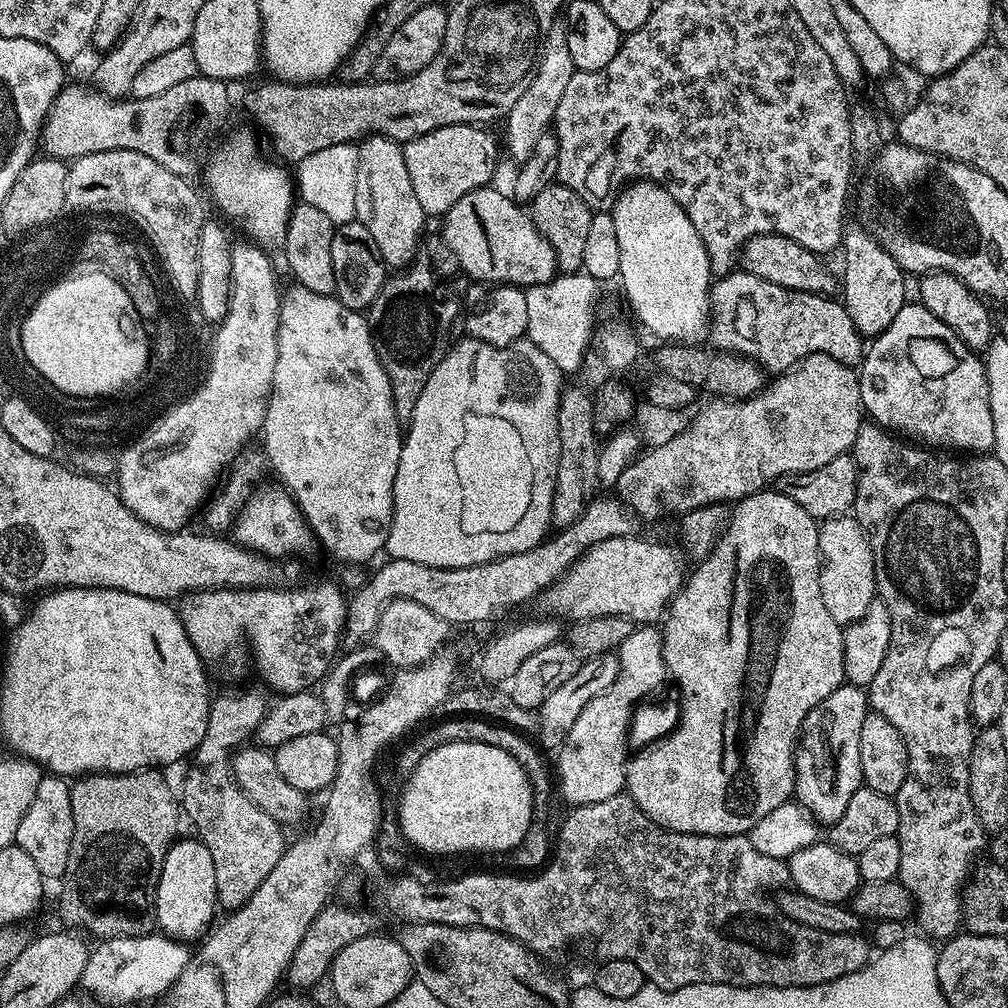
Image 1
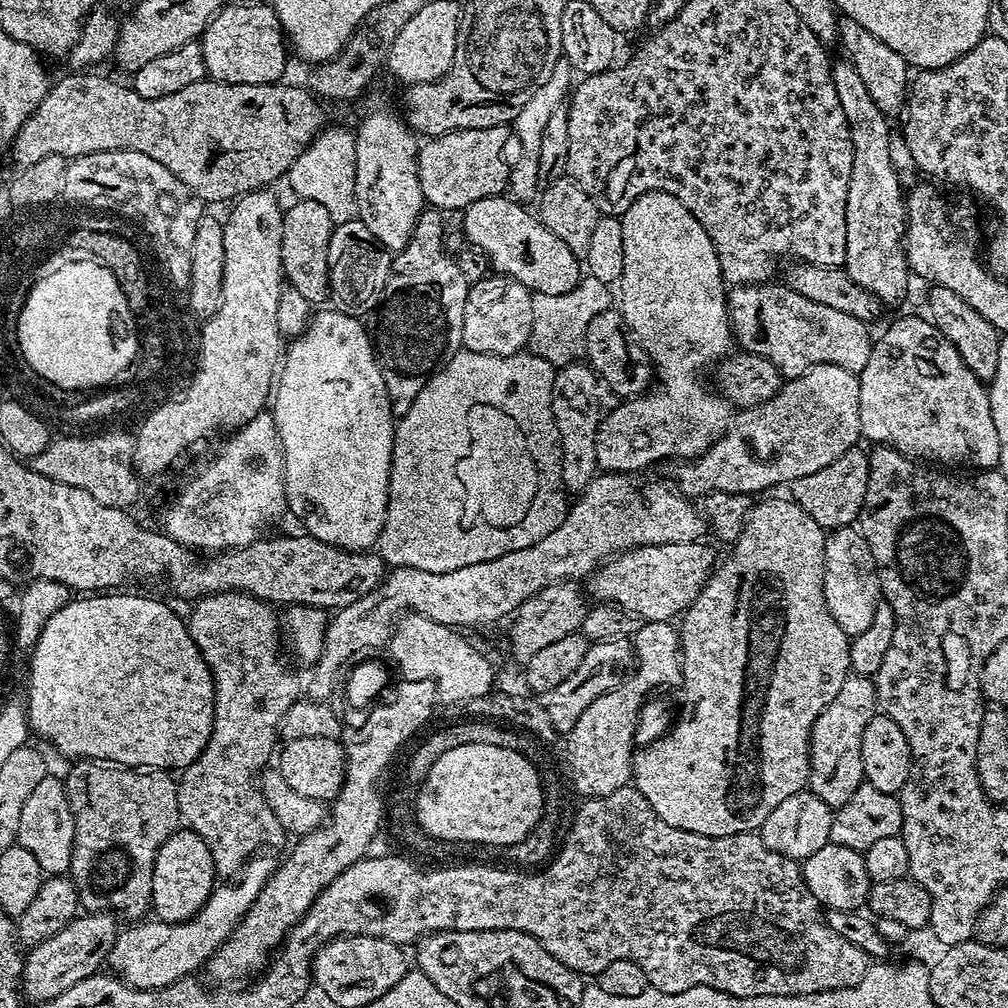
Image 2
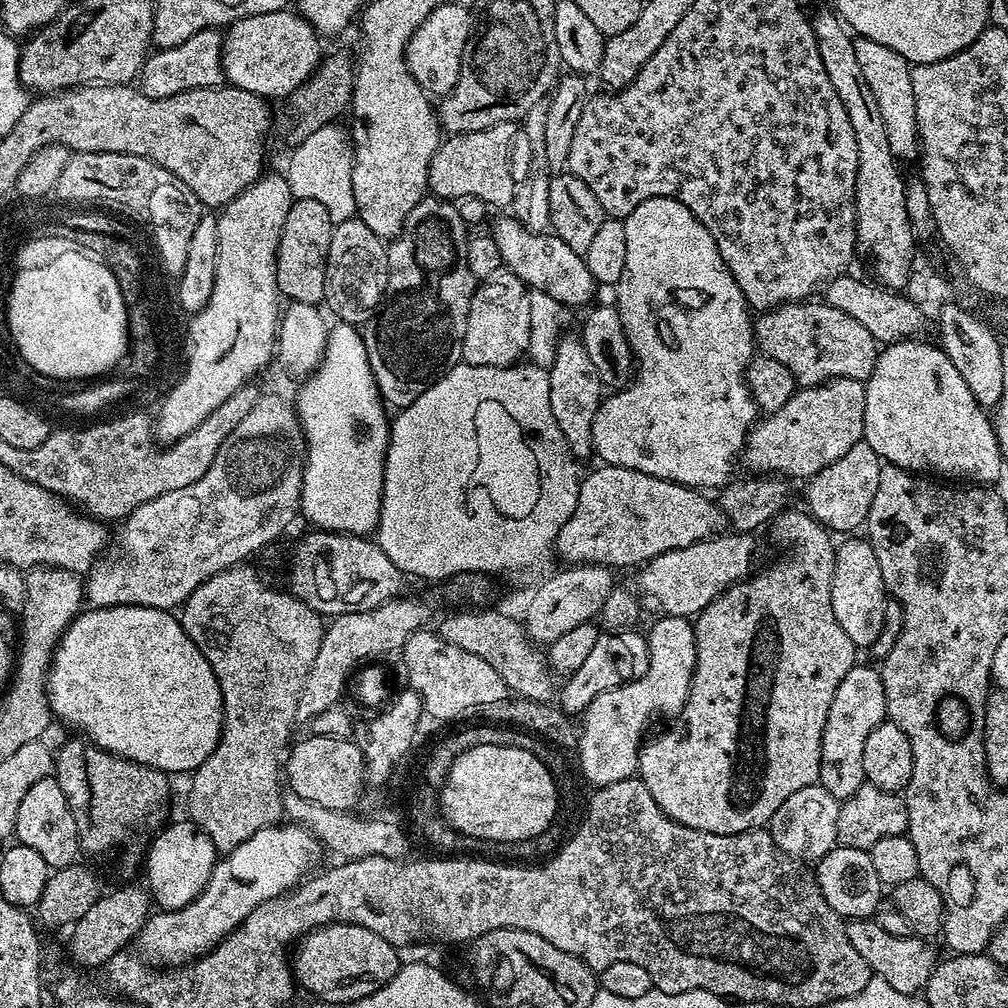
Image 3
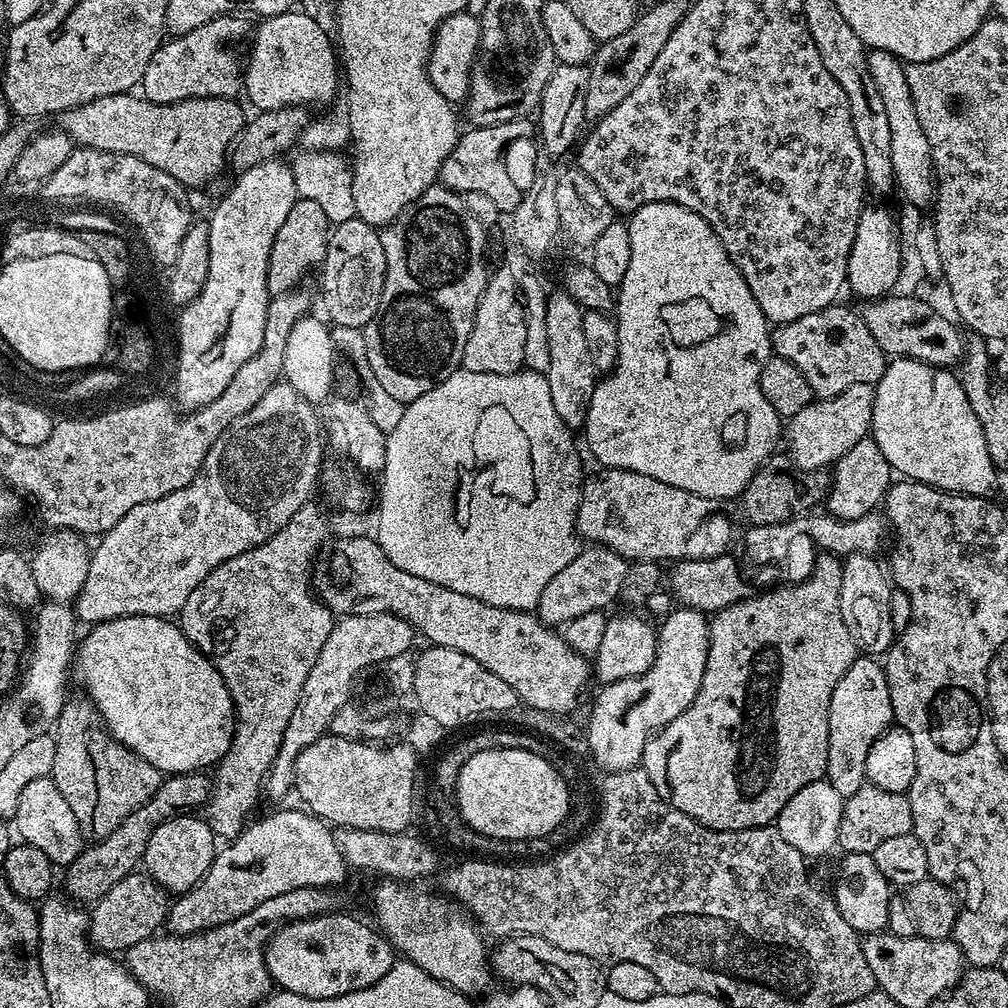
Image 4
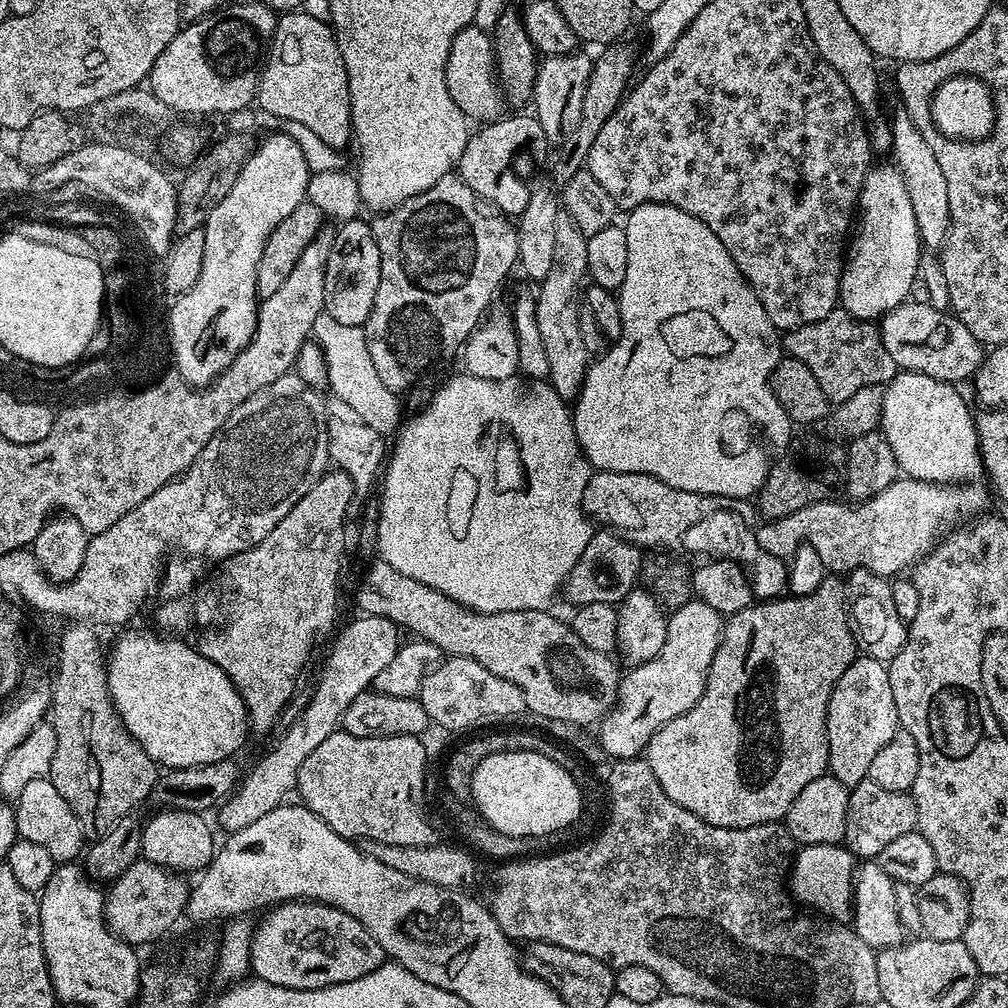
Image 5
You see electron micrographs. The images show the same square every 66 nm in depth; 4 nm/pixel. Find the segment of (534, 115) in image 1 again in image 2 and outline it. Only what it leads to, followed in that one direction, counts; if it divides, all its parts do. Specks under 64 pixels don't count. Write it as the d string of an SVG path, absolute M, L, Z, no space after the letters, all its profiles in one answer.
M561 58L552 67L550 78L546 78L546 82L542 82L542 86L538 86L538 90L534 90L534 94L530 94L530 98L522 106L522 110L518 110L514 121L514 144L520 147L520 153L516 156L516 164L514 160L510 168L511 199L521 202L537 199L538 184L536 188L536 182L539 183L542 178L538 166L538 150L542 146L542 134L546 131L546 122L550 122L554 110L558 110L565 103L574 84L572 76L574 77L574 70L569 66L567 60Z

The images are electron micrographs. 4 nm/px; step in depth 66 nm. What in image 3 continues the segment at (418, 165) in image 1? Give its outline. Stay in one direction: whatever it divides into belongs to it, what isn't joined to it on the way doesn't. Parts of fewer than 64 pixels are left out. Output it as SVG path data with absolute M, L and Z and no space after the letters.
M502 122L477 132L458 132L441 139L428 170L428 192L453 202L461 202L473 196L484 204L507 209L516 196L517 177L512 177L512 164L508 155L512 152L512 139L518 136L517 125Z

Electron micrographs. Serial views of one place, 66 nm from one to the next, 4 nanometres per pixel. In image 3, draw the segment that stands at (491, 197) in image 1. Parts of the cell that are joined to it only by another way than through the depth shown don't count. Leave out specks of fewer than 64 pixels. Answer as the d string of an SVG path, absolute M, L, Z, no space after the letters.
M504 214L501 220L496 220L492 224L492 240L496 243L496 252L501 256L503 263L511 268L512 272L528 285L531 291L541 291L542 294L548 294L557 302L575 308L578 304L584 304L588 299L592 300L597 295L597 282L590 274L590 266L586 266L581 253L570 250L562 238L554 234L545 234L542 232L531 232L526 226L522 226L520 221L511 214Z

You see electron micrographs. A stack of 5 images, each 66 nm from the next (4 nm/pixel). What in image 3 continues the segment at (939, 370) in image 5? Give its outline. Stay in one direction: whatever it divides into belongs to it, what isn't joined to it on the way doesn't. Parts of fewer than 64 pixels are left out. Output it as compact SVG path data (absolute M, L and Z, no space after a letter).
M845 274L831 280L823 289L823 303L834 306L834 310L842 310L842 314L850 314L850 318L855 318L861 326L866 326L866 330L870 330L876 341L884 346L895 340L907 340L919 333L916 331L926 323L926 317L913 300L899 291L885 288L876 282L867 284L852 275Z

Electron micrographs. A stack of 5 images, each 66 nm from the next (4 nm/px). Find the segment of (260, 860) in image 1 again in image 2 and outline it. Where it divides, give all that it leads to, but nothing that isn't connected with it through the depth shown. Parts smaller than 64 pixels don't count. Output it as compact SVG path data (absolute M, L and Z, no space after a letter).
M215 592L212 596L201 596L199 600L191 605L191 608L192 613L186 616L188 633L193 642L198 646L198 650L202 654L206 666L212 672L212 681L214 682L214 726L210 734L210 742L206 742L206 746L202 750L200 757L189 768L185 768L179 773L176 793L178 794L180 819L191 831L202 838L202 842L206 842L206 846L210 850L210 858L214 858L217 877L232 878L261 850L272 850L268 848L276 848L286 839L282 822L278 822L278 814L274 814L274 810L270 810L266 798L260 792L258 777L265 768L269 767L271 760L268 759L271 756L273 759L274 753L277 751L280 719L286 714L286 710L290 710L290 706L294 706L296 700L301 699L302 680L296 677L295 670L288 665L289 657L282 647L282 620L278 615L277 609L269 604L268 601L251 596L249 592Z

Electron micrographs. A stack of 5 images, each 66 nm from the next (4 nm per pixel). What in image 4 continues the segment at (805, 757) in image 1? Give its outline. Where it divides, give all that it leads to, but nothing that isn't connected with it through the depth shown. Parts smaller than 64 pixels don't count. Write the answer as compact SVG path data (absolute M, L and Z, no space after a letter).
M868 654L857 655L856 660L842 674L838 686L834 686L834 694L830 698L830 710L828 711L828 753L826 754L826 770L824 775L830 786L838 790L842 797L850 794L858 794L858 790L866 781L866 754L870 754L870 746L893 723L894 717L890 706L890 690L886 686L886 674L883 663L879 659Z

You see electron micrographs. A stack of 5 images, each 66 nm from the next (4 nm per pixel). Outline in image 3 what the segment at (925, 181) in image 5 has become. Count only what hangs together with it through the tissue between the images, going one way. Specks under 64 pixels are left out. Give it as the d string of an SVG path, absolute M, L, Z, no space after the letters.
M854 39L854 54L866 77L866 83L878 101L878 110L882 113L882 122L886 126L886 139L890 141L890 150L897 161L915 161L921 155L918 118L914 110L914 82L912 81L913 65L909 64L902 54L890 50L873 40Z

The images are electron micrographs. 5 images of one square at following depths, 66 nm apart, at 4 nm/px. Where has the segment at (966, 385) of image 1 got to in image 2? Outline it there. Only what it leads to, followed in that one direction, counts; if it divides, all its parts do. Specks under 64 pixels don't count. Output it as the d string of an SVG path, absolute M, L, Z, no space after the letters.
M912 314L916 316L904 316L901 320L896 320L881 336L875 337L872 353L870 354L870 362L866 362L866 366L858 374L860 377L860 389L858 390L858 418L860 419L860 434L865 441L873 440L871 443L876 446L885 448L893 448L904 453L905 456L913 458L923 458L928 462L936 462L932 460L941 460L944 464L965 464L968 470L992 470L1000 463L1000 451L998 450L998 430L994 430L994 414L990 414L990 398L985 381L979 380L970 370L970 366L966 366L966 362L962 360L962 354L958 354L958 350L954 348L950 341L940 333L931 319L925 318L920 314Z

